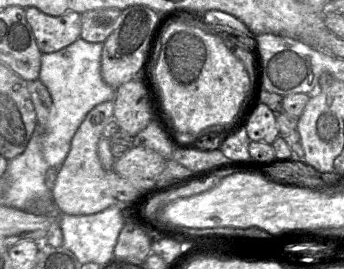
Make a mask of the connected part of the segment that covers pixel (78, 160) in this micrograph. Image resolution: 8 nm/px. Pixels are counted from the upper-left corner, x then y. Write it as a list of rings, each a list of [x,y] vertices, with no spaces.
[[[114,101],[95,106],[85,117],[75,133],[70,151],[59,167],[58,177],[51,190],[52,200],[61,214],[91,215],[101,212],[117,203],[111,195],[105,170],[98,156],[98,142],[106,124],[113,117]]]

